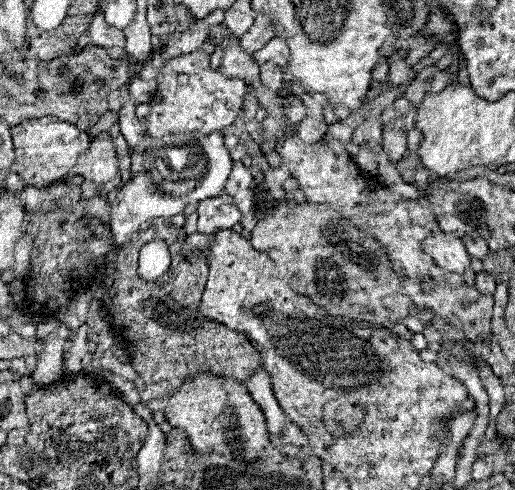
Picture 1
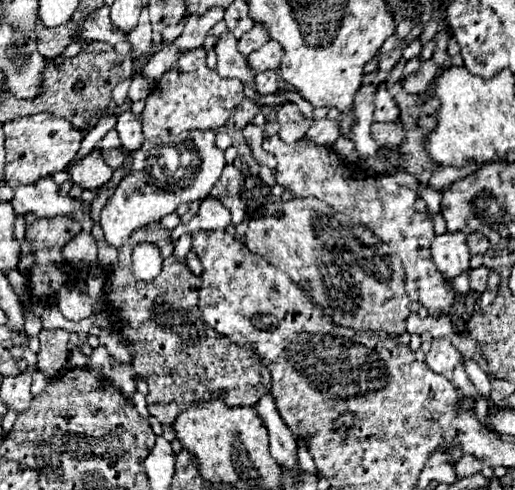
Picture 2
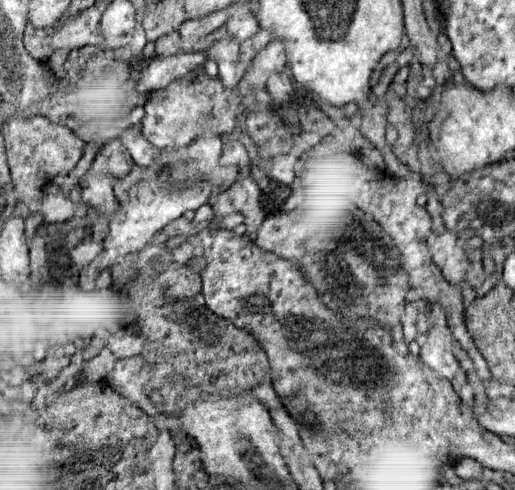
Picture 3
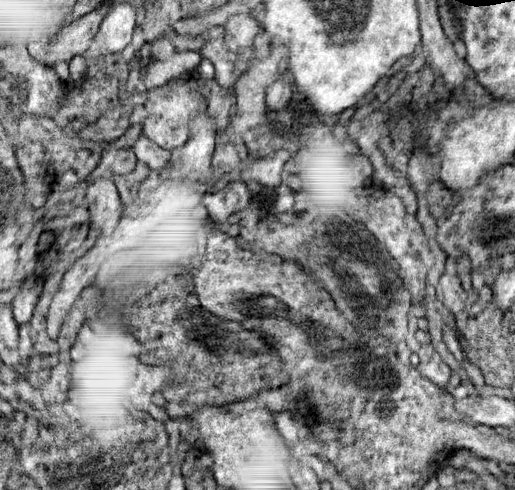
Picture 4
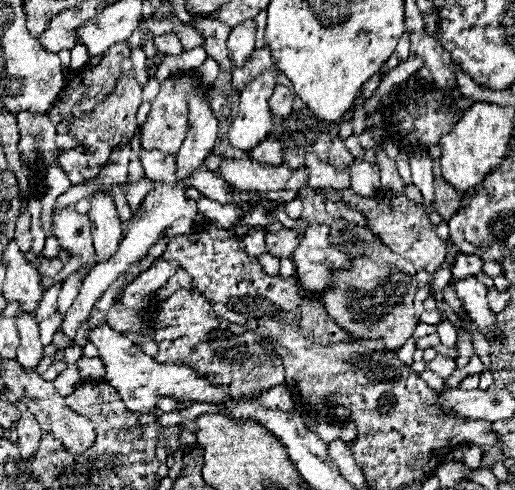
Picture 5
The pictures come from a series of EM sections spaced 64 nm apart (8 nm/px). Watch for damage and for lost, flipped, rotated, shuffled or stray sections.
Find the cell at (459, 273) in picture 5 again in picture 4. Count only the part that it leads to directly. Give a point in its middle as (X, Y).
(454, 265)

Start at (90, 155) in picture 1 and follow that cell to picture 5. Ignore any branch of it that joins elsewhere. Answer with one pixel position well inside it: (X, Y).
(107, 226)

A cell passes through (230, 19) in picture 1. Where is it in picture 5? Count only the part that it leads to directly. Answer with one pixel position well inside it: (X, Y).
(242, 43)

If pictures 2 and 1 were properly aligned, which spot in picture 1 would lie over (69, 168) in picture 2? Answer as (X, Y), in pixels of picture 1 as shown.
(81, 171)

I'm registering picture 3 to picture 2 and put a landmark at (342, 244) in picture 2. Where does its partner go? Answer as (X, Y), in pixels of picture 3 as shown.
(348, 236)

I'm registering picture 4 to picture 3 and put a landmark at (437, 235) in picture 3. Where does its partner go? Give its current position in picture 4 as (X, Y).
(428, 250)

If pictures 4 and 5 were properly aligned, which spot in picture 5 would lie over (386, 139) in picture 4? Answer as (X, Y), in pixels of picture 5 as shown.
(387, 138)

